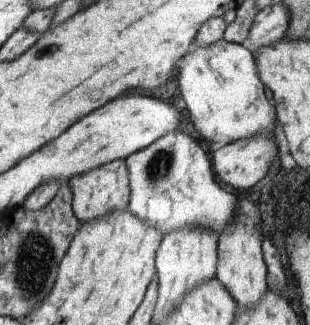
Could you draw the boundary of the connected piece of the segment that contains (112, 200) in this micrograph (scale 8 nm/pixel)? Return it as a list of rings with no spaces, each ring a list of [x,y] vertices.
[[[114,160],[97,170],[74,176],[68,185],[72,190],[74,215],[81,223],[96,220],[98,217],[104,218],[106,214],[110,214],[114,210],[128,210],[130,186],[125,160]]]

